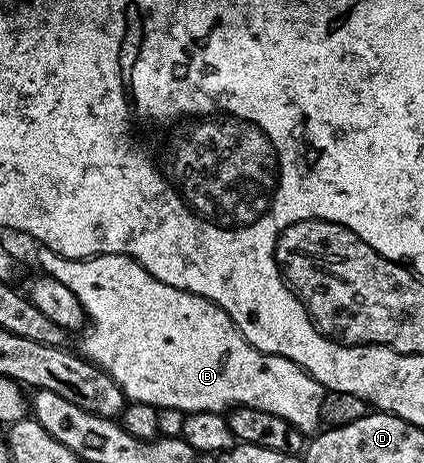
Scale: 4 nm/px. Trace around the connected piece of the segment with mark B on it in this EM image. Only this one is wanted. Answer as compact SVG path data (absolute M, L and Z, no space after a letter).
M41 248L38 251L37 262L41 265L40 269L55 280L59 280L59 284L67 284L67 288L71 288L71 292L75 292L79 304L83 304L89 325L88 330L90 329L89 335L85 338L84 357L93 365L106 370L115 380L115 384L119 384L119 388L124 392L129 402L151 404L161 412L181 410L182 415L211 412L212 410L225 412L234 406L259 408L263 412L271 412L271 416L283 416L283 420L287 420L287 424L294 426L300 434L313 436L318 433L319 427L322 425L321 409L323 408L323 400L327 393L325 387L321 386L319 380L315 380L303 367L295 364L289 358L284 358L278 354L268 354L252 346L239 332L239 328L233 323L231 316L227 316L227 312L223 312L223 308L219 308L211 300L186 290L171 288L171 284L163 284L163 280L155 280L155 276L151 276L151 272L147 272L147 268L143 268L135 259L128 258L126 254L96 254L93 258L65 258L56 250Z

